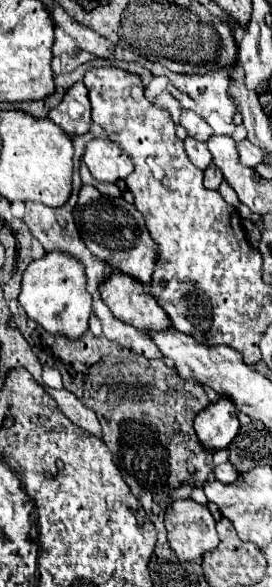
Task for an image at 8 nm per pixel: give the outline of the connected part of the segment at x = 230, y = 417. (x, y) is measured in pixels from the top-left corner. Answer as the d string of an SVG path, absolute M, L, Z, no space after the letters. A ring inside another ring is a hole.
M218 399L218 403L210 405L208 411L196 417L196 435L202 449L220 451L228 447L240 427L236 413L238 411L230 399Z

